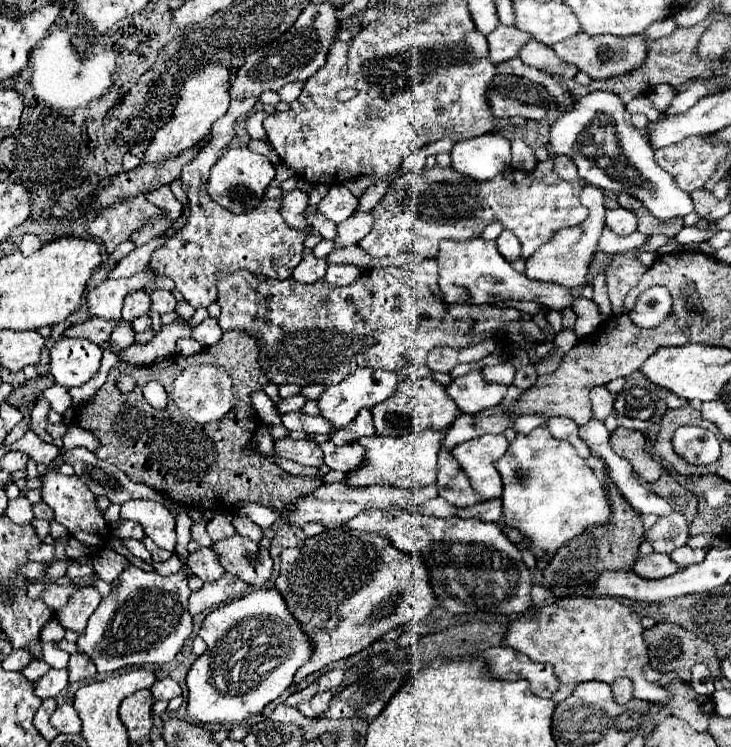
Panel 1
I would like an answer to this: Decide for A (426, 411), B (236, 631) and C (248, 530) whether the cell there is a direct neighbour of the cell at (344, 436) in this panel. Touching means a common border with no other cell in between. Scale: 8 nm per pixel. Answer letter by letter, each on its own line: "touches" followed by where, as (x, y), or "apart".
A: touches (372, 420)
B: apart
C: apart

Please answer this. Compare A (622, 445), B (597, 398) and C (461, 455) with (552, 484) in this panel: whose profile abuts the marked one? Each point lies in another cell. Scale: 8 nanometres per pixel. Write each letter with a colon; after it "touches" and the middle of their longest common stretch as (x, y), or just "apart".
A: apart
B: apart
C: touches (499, 471)

